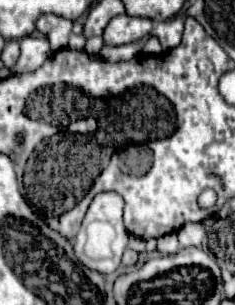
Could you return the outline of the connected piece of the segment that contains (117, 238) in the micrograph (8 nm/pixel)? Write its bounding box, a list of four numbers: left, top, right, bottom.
[75,193,129,273]

